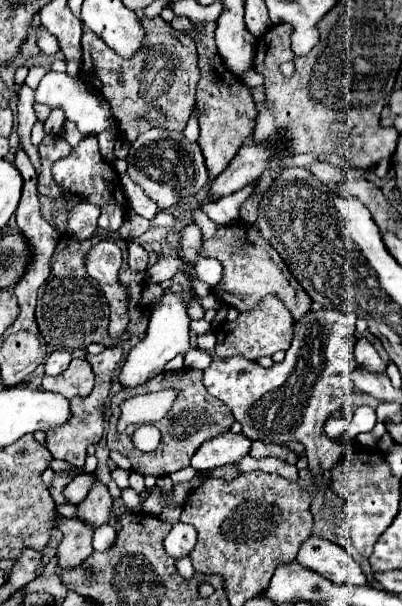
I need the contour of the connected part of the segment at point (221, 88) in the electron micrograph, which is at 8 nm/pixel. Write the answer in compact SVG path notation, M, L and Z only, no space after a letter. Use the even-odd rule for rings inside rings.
M192 22L194 30L206 28L204 36L194 34L192 40L196 42L198 50L198 68L200 68L200 82L198 82L198 122L200 122L200 148L206 158L206 168L210 172L210 178L216 178L222 174L222 170L230 164L230 160L236 156L236 150L246 142L246 138L252 134L256 124L256 106L250 88L246 88L240 78L236 78L232 72L226 70L224 62L220 60L218 48L214 44L214 30L216 22Z

